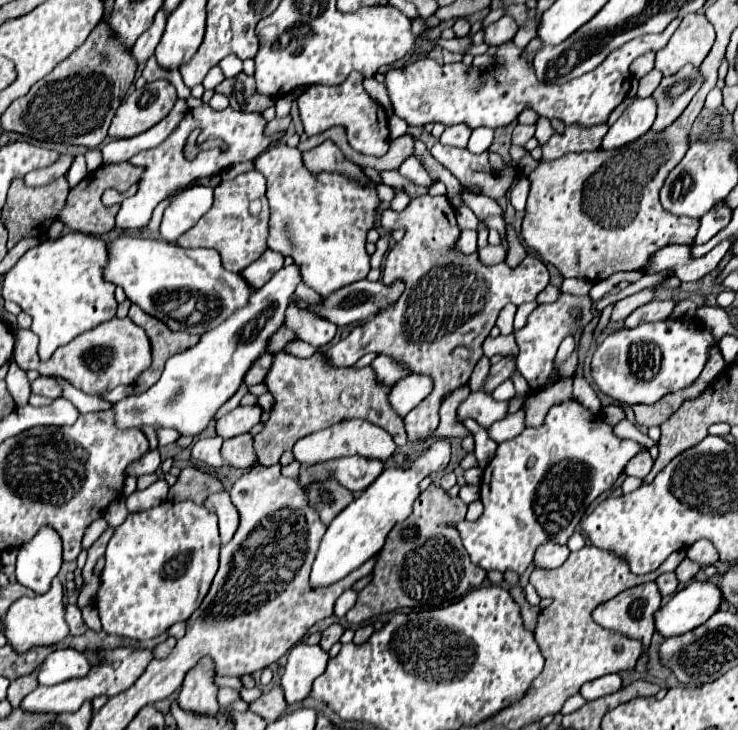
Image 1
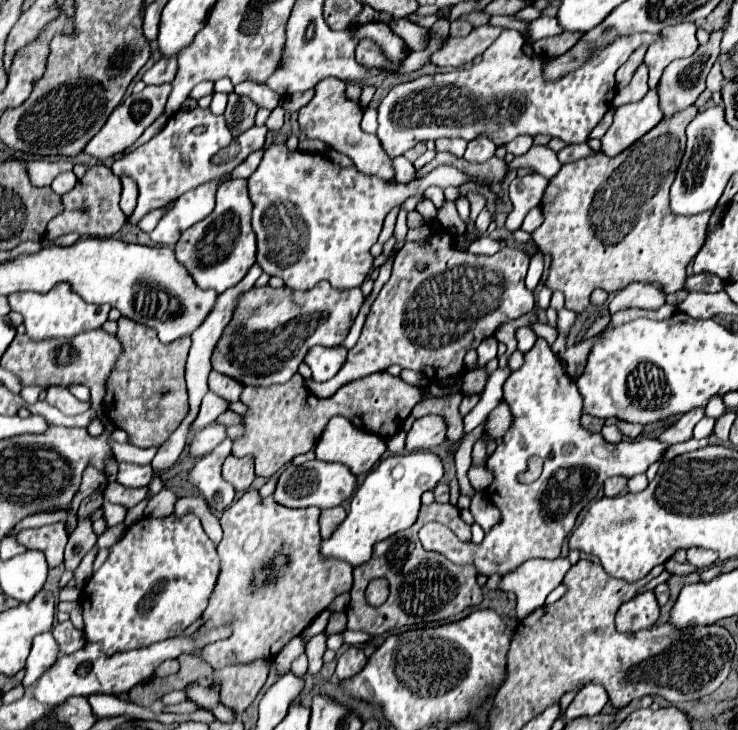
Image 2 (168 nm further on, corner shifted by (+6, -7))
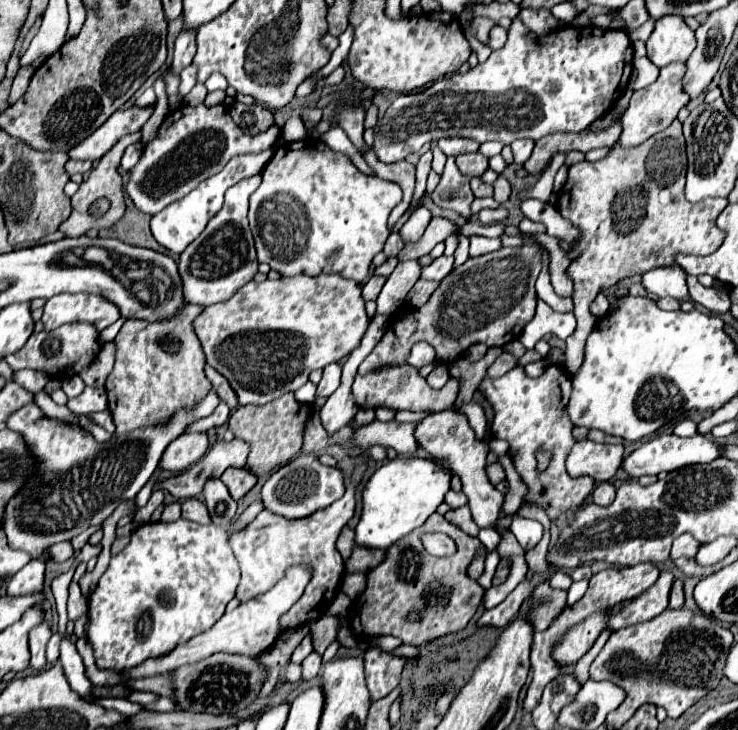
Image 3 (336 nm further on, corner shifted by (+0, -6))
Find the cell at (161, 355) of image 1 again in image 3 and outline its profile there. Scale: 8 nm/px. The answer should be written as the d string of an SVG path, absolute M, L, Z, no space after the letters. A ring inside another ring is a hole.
M191 305L181 315L165 323L147 323L143 319L127 319L123 323L115 337L115 367L105 383L117 435L161 425L179 409L193 407L205 399L211 391L211 383L203 373L205 355L193 329L193 321L201 311L201 305Z

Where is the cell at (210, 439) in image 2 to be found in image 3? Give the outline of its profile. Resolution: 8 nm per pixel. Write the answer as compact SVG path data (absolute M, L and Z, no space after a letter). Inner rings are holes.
M183 433L165 449L161 467L169 471L183 471L191 463L197 463L197 459L201 459L207 453L207 449L209 449L207 433Z

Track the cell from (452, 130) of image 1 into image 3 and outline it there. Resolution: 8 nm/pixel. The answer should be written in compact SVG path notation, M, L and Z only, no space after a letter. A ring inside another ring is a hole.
M439 139L439 149L445 155L461 155L461 153L473 153L479 149L479 143L473 139Z

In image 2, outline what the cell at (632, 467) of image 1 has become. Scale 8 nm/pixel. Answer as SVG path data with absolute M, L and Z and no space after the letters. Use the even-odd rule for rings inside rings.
M613 476L603 484L603 494L605 496L617 496L621 494L621 490L627 486L627 478L623 476Z

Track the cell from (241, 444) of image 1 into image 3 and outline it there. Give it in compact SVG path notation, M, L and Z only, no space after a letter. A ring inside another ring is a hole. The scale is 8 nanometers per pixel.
M229 467L221 475L221 481L227 485L231 497L239 501L257 483L257 477L251 471L247 471L245 467Z

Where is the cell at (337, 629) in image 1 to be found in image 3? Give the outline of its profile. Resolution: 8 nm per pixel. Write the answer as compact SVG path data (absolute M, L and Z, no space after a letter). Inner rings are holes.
M311 653L305 661L303 661L303 681L311 681L319 675L321 671L321 655L319 653Z

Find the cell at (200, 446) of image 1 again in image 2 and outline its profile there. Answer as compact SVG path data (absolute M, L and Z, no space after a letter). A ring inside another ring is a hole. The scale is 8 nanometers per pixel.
M225 438L211 454L203 456L189 472L189 482L197 486L207 506L217 512L223 512L225 508L229 508L235 498L233 486L225 482L221 476L221 464L231 454L231 444L233 444L231 438Z

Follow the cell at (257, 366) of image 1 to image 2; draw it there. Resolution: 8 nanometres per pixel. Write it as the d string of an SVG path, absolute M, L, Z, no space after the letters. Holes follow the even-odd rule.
M213 370L209 374L209 390L215 392L217 396L225 398L227 402L235 402L235 400L239 400L243 386L237 380L233 380L229 376L223 376L223 374L219 374L219 372Z

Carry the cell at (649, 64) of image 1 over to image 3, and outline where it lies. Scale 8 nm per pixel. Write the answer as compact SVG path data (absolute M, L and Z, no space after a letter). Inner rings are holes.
M648 19L639 29L635 30L631 35L630 39L634 40L641 40L641 41L646 41L651 33L653 32L655 26L655 20L653 19Z

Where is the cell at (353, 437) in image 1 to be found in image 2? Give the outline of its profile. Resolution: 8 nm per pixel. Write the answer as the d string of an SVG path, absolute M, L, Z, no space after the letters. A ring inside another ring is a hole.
M343 416L329 420L315 446L317 460L345 464L353 474L369 472L385 450L387 446L383 438L359 430Z

